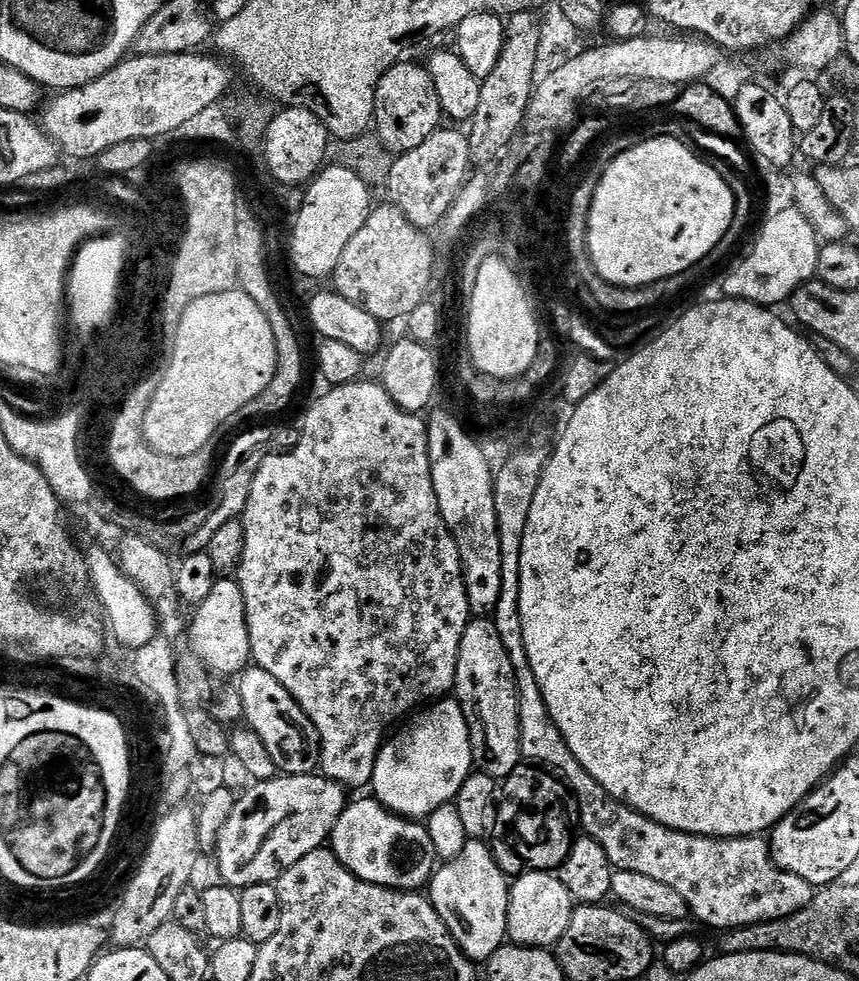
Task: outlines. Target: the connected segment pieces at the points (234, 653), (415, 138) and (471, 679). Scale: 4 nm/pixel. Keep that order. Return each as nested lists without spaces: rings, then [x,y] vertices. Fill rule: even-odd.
[[[232,578],[217,579],[214,590],[210,590],[210,598],[199,604],[195,612],[196,617],[191,617],[187,625],[186,640],[192,643],[190,652],[219,676],[232,678],[244,672],[252,660],[252,647],[246,626],[246,602],[239,583]]]
[[[401,60],[379,80],[375,90],[374,130],[392,153],[406,153],[418,147],[439,129],[443,118],[433,76],[425,65]]]
[[[473,619],[464,631],[458,650],[454,698],[462,706],[462,714],[466,714],[473,765],[487,776],[503,782],[522,762],[520,694],[512,675],[510,654],[506,654],[506,646],[502,646],[502,634],[498,634],[495,619]]]

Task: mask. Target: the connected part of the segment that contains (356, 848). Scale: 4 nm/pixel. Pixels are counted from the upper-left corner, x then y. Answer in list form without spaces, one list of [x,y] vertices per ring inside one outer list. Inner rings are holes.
[[[374,798],[353,799],[338,818],[330,841],[330,850],[348,871],[371,884],[394,888],[398,892],[423,889],[438,867],[438,857],[430,834],[423,823],[397,816]]]

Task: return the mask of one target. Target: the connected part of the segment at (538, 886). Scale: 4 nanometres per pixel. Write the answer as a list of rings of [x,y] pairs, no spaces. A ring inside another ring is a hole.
[[[531,869],[511,883],[508,894],[509,941],[520,947],[552,948],[560,943],[574,911],[574,901],[565,884],[552,872]],[[517,880],[517,881],[516,881]]]

